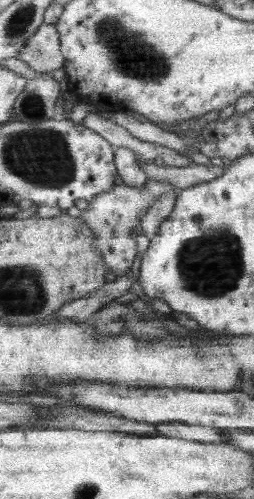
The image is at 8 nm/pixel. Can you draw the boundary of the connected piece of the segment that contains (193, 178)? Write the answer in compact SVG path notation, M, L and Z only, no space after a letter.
M141 157L141 167L146 171L148 178L168 181L175 184L177 190L187 189L204 182L210 182L215 178L220 178L225 172L226 166L215 166L209 164L192 163L187 167L157 166L152 163L143 163L144 157Z

